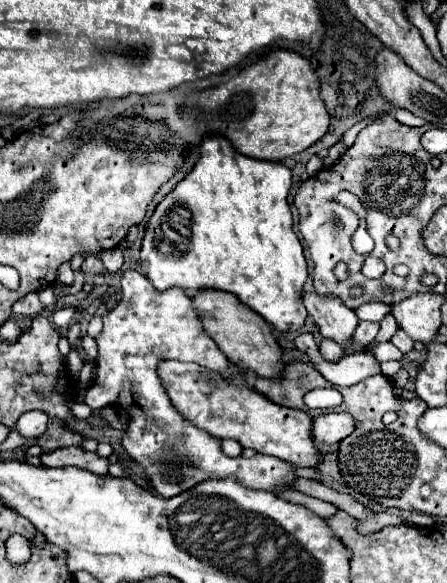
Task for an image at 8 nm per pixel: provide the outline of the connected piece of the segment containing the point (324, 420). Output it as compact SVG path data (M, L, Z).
M347 412L323 414L313 420L313 438L319 444L337 444L355 430L355 420Z

